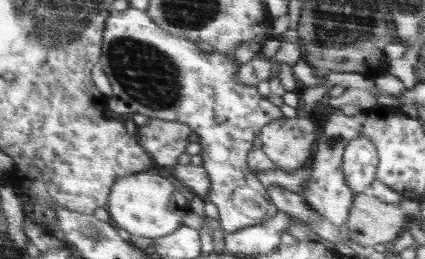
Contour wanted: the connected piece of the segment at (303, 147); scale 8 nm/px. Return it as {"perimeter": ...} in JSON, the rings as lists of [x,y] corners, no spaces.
{"perimeter":[[[303,114],[293,118],[281,117],[260,129],[262,150],[267,157],[286,172],[297,171],[311,157],[311,145],[317,137],[313,120]]]}

